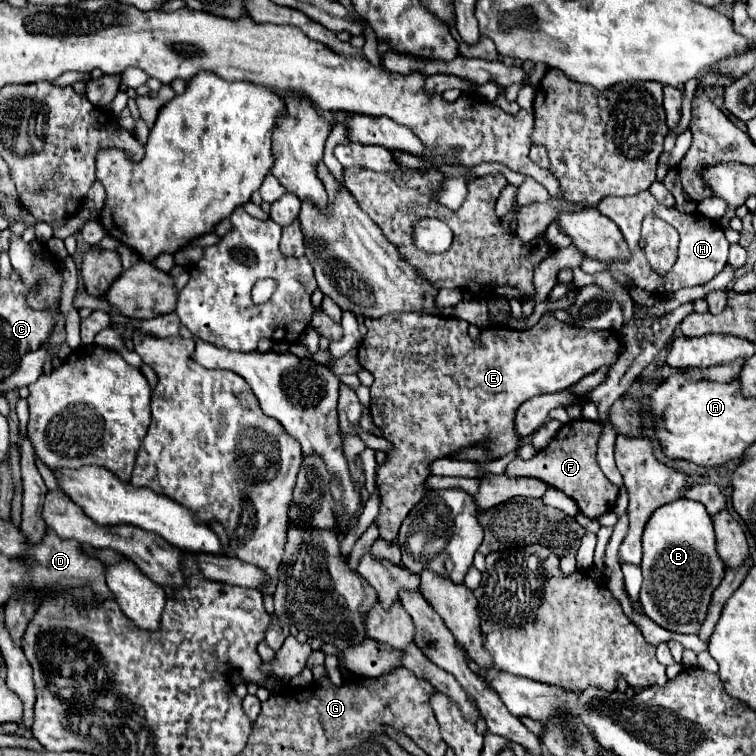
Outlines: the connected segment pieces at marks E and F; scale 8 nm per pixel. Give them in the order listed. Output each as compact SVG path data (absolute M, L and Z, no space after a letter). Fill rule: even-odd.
M402 312L400 316L382 316L382 318L366 318L366 328L368 328L368 334L366 338L362 340L360 348L358 348L358 360L362 364L362 368L366 368L372 376L374 376L374 384L370 386L370 416L374 420L374 424L384 432L386 440L392 442L392 452L388 452L388 460L386 464L378 466L378 472L376 472L376 484L380 488L380 496L382 496L382 504L380 504L380 514L376 518L376 524L380 528L380 538L384 540L396 540L398 536L398 530L400 530L400 524L404 522L404 518L408 516L410 508L414 508L422 496L426 494L422 482L426 480L428 476L428 464L434 462L436 458L444 458L444 456L450 456L452 452L456 452L458 448L464 448L464 446L476 446L480 442L488 442L488 450L500 458L512 450L516 450L520 446L520 438L516 436L514 432L514 414L518 410L518 406L522 402L526 402L528 398L532 396L538 396L538 394L546 394L546 392L560 392L560 390L566 390L570 388L572 384L576 384L580 378L596 372L598 368L602 366L608 366L612 368L622 352L622 346L620 346L620 338L616 332L608 332L608 330L600 330L600 332L592 332L592 330L582 330L582 328L570 328L568 324L556 320L554 316L550 314L544 314L540 318L540 322L530 328L530 330L524 330L524 332L518 332L518 330L512 330L504 324L492 324L484 330L480 330L480 336L478 340L472 340L470 334L468 334L468 322L466 320L456 320L456 318L442 318L442 316L434 316L434 314L426 314L426 312Z
M574 420L568 422L560 428L560 432L550 440L550 444L536 452L534 458L530 460L522 460L520 456L516 456L508 468L506 468L506 476L508 478L538 478L542 482L546 482L552 488L562 490L566 496L570 496L580 512L588 518L598 518L610 510L614 510L616 506L616 498L618 498L618 488L608 482L608 478L602 474L598 462L596 462L596 446L598 446L598 438L604 430L604 422L588 422L588 420Z

